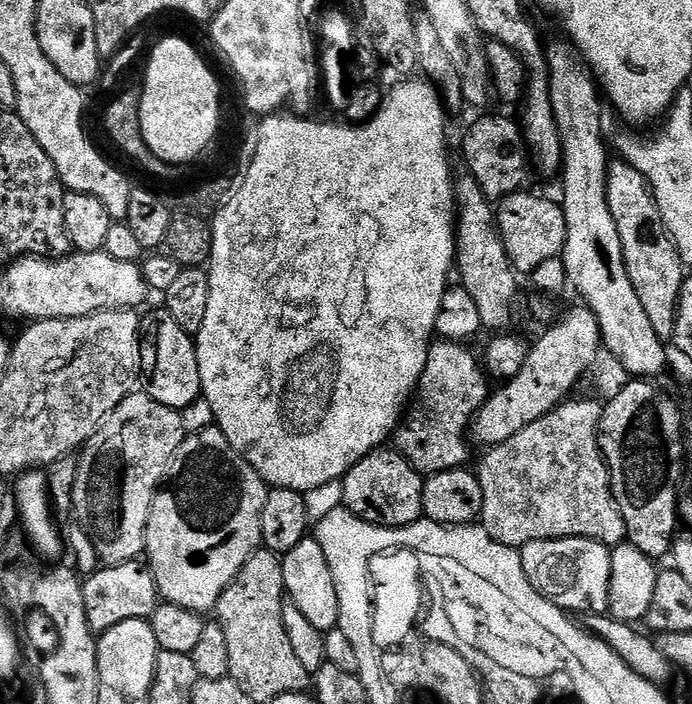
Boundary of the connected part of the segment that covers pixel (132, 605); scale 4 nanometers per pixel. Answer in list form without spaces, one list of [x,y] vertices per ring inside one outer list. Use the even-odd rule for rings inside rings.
[[[139,559],[127,560],[121,564],[100,566],[89,580],[83,581],[86,622],[94,634],[118,626],[127,620],[148,620],[158,603],[156,583],[147,563]]]

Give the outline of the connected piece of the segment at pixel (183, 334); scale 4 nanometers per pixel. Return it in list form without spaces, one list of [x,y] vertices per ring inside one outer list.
[[[166,310],[160,312],[152,312],[142,320],[142,335],[140,343],[143,349],[140,352],[140,367],[143,371],[150,375],[146,382],[144,391],[150,398],[154,398],[154,402],[162,402],[162,406],[170,406],[177,410],[189,408],[201,399],[200,375],[198,374],[198,354],[196,353],[196,342],[193,333],[182,330],[182,326],[178,326],[178,322],[174,322],[174,318]]]

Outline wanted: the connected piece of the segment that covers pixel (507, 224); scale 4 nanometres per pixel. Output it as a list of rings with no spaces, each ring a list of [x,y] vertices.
[[[532,190],[516,192],[499,201],[495,217],[509,262],[517,273],[531,274],[542,262],[555,260],[563,253],[568,231],[563,207],[557,201],[555,204],[544,196],[535,196]]]

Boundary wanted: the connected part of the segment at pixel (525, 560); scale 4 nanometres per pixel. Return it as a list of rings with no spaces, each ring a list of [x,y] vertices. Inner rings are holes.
[[[581,536],[561,540],[539,540],[519,549],[522,558],[520,569],[526,574],[530,586],[538,590],[554,606],[569,614],[576,612],[608,612],[610,602],[610,566],[612,553],[609,545]]]

